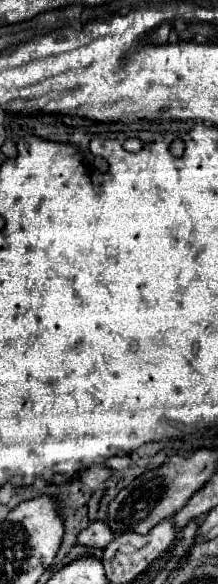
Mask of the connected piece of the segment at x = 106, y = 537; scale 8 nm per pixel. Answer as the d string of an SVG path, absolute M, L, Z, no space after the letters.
M94 521L78 533L78 545L94 549L104 549L106 543L110 543L110 539L114 539L114 533L110 531L110 527L106 527L104 521Z

